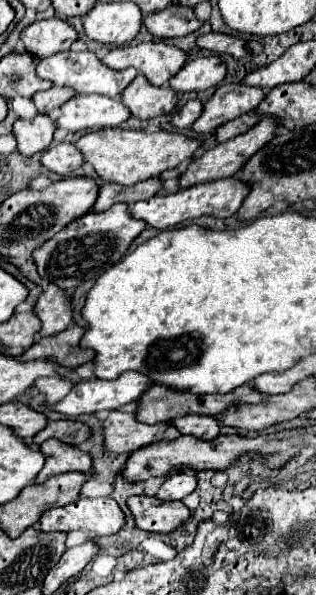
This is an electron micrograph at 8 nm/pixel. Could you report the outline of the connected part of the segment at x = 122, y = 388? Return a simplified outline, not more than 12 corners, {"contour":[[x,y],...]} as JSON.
{"contour":[[140,372],[78,382],[50,406],[66,416],[118,410],[152,386]]}

